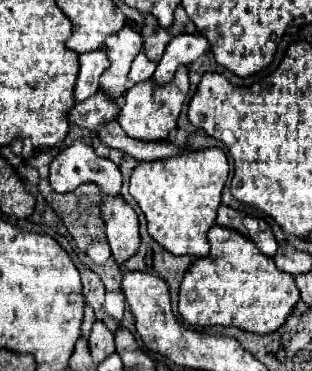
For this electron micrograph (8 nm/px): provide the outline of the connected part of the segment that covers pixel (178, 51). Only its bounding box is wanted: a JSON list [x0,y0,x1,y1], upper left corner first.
[154,35,210,83]

